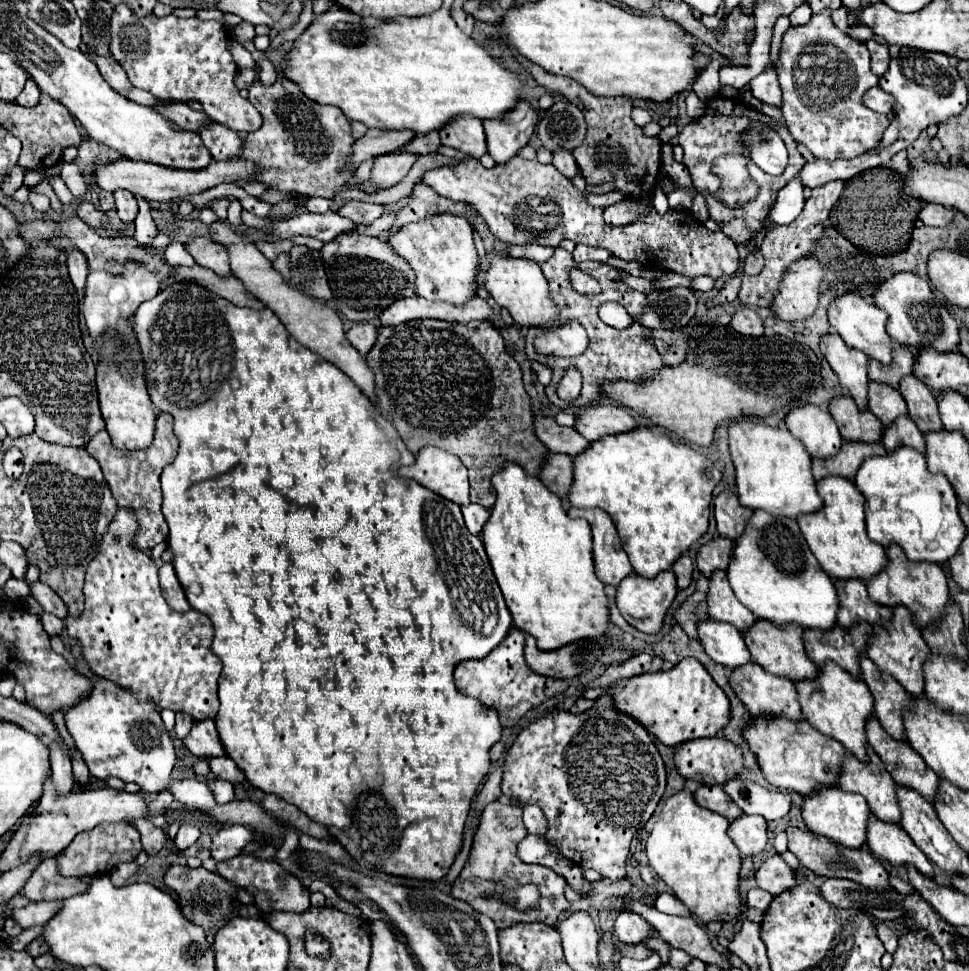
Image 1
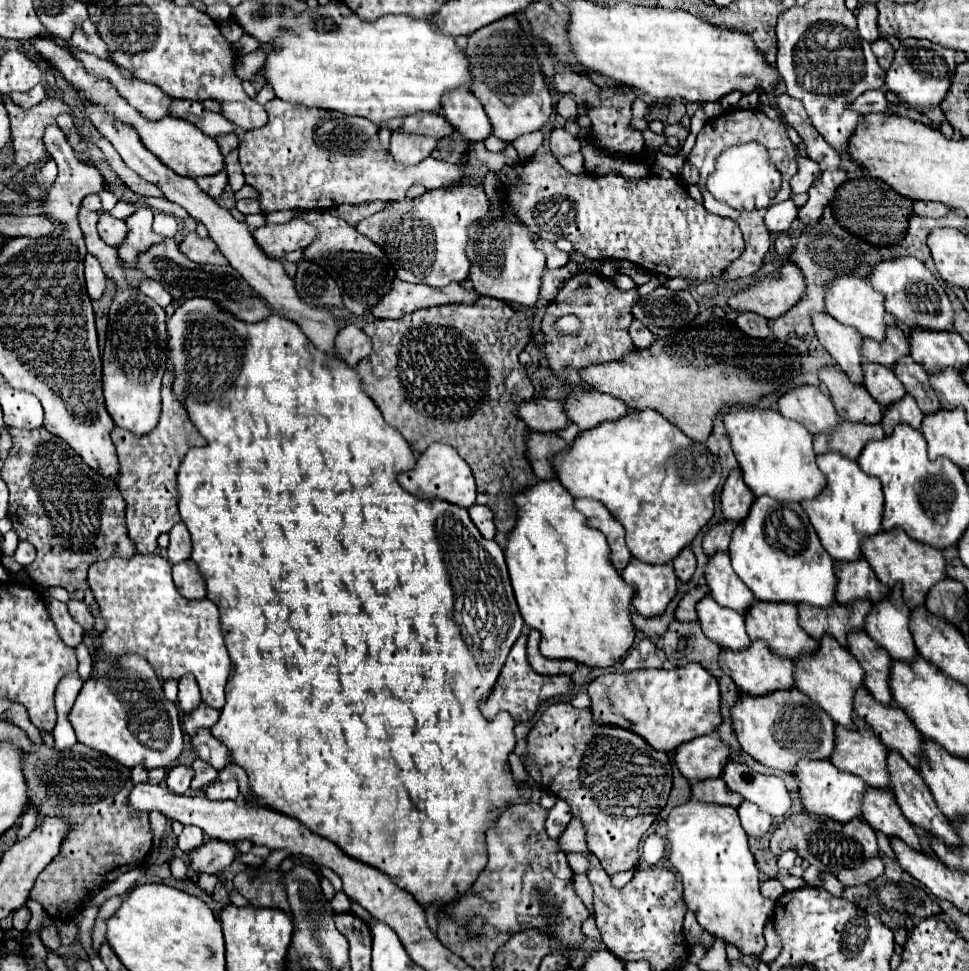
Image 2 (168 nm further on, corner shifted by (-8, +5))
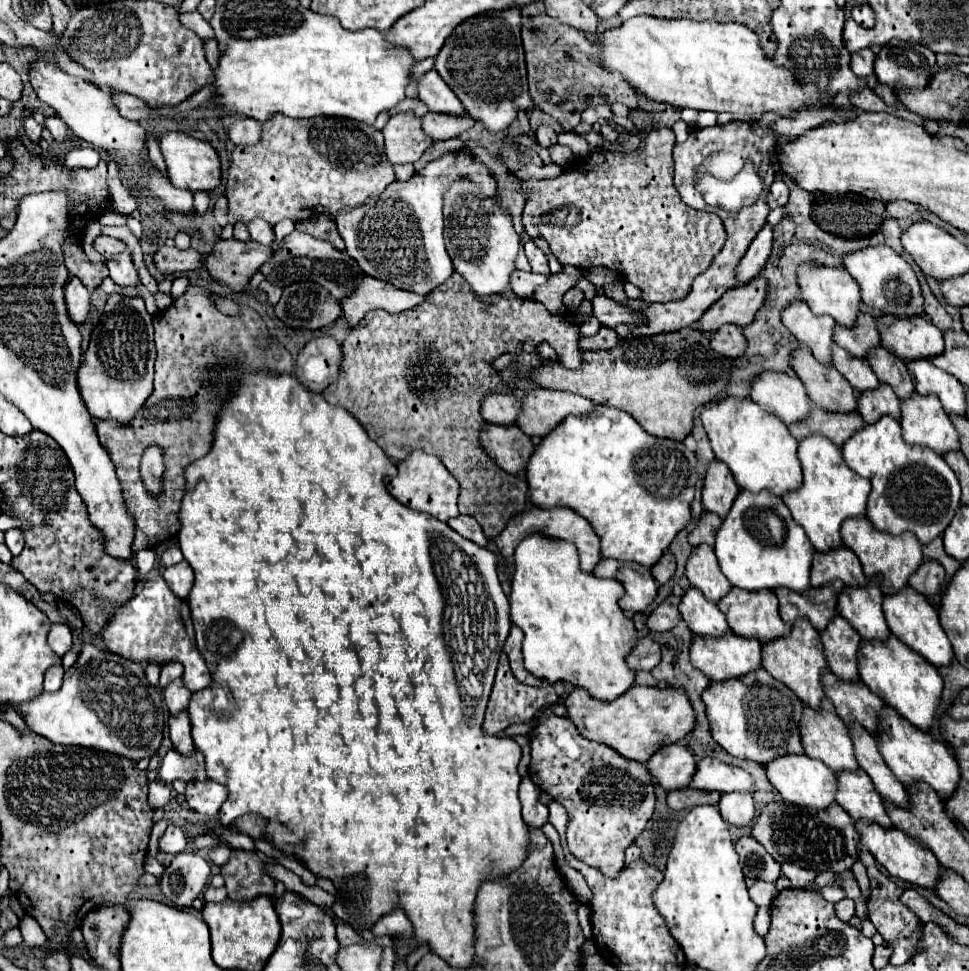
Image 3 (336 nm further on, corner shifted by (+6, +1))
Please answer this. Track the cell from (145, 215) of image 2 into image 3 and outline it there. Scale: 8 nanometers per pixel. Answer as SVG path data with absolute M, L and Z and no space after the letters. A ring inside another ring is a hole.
M128 249L118 255L118 259L106 263L110 269L110 279L120 287L136 287L138 285L138 273L130 261Z

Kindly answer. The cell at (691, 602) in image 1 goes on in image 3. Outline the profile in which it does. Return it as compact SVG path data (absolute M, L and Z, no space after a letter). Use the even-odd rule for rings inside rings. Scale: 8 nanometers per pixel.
M666 599L650 613L650 617L646 619L646 627L650 631L668 631L674 625L678 625L680 621L682 621L682 615L680 615L676 603L672 599Z

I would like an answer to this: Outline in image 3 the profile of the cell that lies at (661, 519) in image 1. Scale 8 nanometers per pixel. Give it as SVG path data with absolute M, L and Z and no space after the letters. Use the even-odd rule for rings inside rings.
M596 405L596 409L590 411L590 415L566 417L554 431L550 431L548 435L542 437L540 445L534 449L534 455L530 457L530 467L526 467L526 479L528 479L530 501L534 505L538 505L538 507L570 507L572 511L578 511L578 515L586 517L590 525L594 525L594 531L600 537L602 557L612 557L612 559L620 559L620 561L636 561L644 567L652 567L662 557L664 549L672 543L672 539L678 535L678 531L682 531L690 523L690 503L694 499L694 485L698 481L698 473L696 473L696 457L692 451L688 451L684 447L684 443L648 435L638 423L634 423L634 419L628 413L624 413L620 409L612 409L608 405Z

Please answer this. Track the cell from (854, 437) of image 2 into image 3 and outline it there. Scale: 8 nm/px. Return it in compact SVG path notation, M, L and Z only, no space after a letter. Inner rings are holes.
M810 407L810 415L806 415L802 423L792 423L788 429L798 441L802 441L806 435L820 433L832 439L838 447L842 447L842 443L862 427L864 421L858 411L832 413L832 411L822 411L822 407Z

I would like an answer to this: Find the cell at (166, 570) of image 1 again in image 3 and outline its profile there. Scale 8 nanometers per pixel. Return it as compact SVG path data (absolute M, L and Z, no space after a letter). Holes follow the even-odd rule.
M182 561L178 565L172 565L172 567L166 567L164 569L164 581L168 583L170 591L180 597L180 599L186 599L190 589L192 589L192 583L194 583L194 573L192 573L192 567Z

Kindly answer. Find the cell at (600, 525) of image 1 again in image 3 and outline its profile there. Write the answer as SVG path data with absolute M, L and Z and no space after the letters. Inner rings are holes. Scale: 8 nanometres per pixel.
M532 507L532 509L524 511L524 513L520 513L520 515L516 515L514 519L510 519L510 523L506 525L506 529L504 529L498 537L494 537L494 543L496 543L500 555L502 555L504 561L506 561L506 569L504 569L504 571L506 571L506 579L508 579L508 581L512 579L512 571L514 571L514 549L516 549L516 545L518 545L524 537L534 535L534 533L540 533L540 535L550 537L550 539L574 543L576 549L578 549L580 567L582 567L582 571L586 571L586 573L590 573L590 571L596 567L596 563L602 559L602 557L600 557L600 539L598 539L598 535L596 535L594 529L590 527L590 523L588 523L584 517L580 517L576 511L566 509L566 507L552 507L552 509Z

